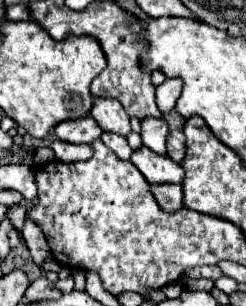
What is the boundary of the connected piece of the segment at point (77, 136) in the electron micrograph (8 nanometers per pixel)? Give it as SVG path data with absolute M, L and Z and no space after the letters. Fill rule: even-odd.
M91 115L81 117L81 119L71 119L71 121L61 121L55 127L55 133L61 141L67 143L93 143L97 137L101 137L101 127L95 123Z

